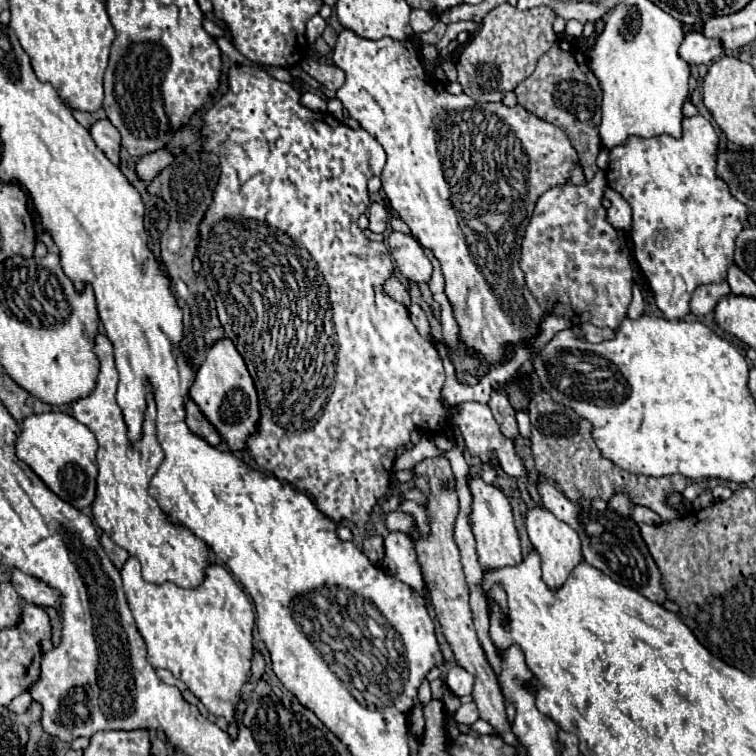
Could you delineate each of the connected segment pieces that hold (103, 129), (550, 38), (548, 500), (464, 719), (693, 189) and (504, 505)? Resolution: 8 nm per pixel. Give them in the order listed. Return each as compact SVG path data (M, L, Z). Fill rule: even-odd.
M102 119L90 127L90 135L94 137L96 145L104 151L104 155L114 165L120 165L120 133L118 133L118 129L108 119Z
M504 3L492 9L458 57L458 83L462 85L464 93L478 103L502 101L504 93L514 91L518 83L532 75L538 59L556 41L556 35L552 31L554 19L554 11L544 5L520 11L510 3Z
M542 481L538 485L538 493L542 497L542 505L560 521L568 523L582 541L582 557L588 565L600 569L604 575L614 579L620 585L626 585L634 591L640 591L646 599L654 603L664 603L668 599L664 587L662 587L662 575L658 571L658 565L654 563L652 555L646 549L646 543L640 537L638 525L632 517L622 517L614 511L596 511L586 503L572 503L556 489L554 483Z
M472 701L472 703L462 705L462 707L460 707L460 709L454 713L454 719L456 719L458 723L472 725L472 723L478 719L478 707L476 707L476 703Z
M702 115L684 117L682 139L658 135L652 139L632 137L624 147L610 151L610 165L606 169L608 187L620 193L632 207L630 237L634 243L634 257L648 279L654 299L662 315L670 321L684 319L690 313L690 297L698 285L722 283L732 265L734 241L748 223L748 207L732 197L730 187L716 175L718 135L708 119ZM676 283L684 283L684 293L676 293Z
M472 479L470 481L470 493L472 493L472 531L476 537L476 553L478 553L478 563L484 573L496 571L502 567L514 567L522 563L522 549L520 549L520 539L518 531L514 527L514 515L508 497L504 495L502 489L494 485L486 485L482 479Z

